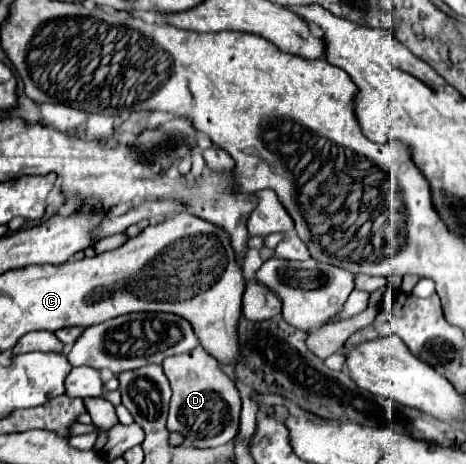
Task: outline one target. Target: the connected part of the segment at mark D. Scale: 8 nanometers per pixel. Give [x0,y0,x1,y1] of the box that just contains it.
[162,346,240,448]

